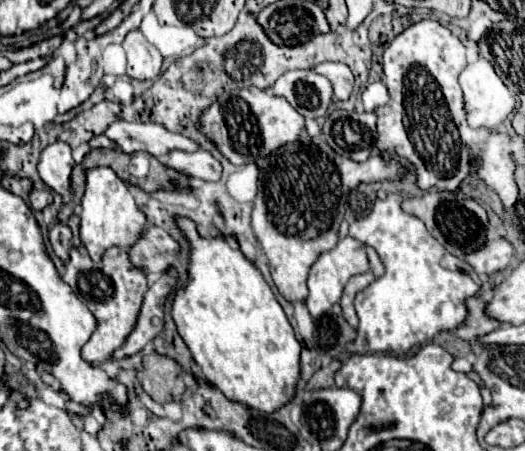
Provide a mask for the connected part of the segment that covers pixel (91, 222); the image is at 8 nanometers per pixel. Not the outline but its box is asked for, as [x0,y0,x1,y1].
[79,168,147,262]

